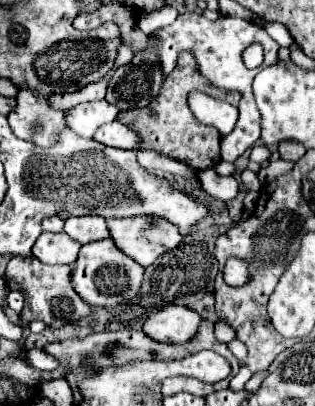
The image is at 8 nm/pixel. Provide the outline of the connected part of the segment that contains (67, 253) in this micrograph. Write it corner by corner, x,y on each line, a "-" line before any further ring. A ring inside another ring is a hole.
44,232
34,244
34,256
44,264
74,264
80,244
68,234
48,234

